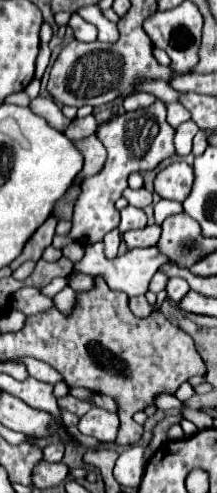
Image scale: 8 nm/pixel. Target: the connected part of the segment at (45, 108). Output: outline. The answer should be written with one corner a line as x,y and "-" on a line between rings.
36,97
32,99
30,103
30,109
38,115
42,115
54,129
58,131
64,131
68,125
70,125
70,119
66,119
60,111
60,107
52,101
52,99
46,99
46,97

